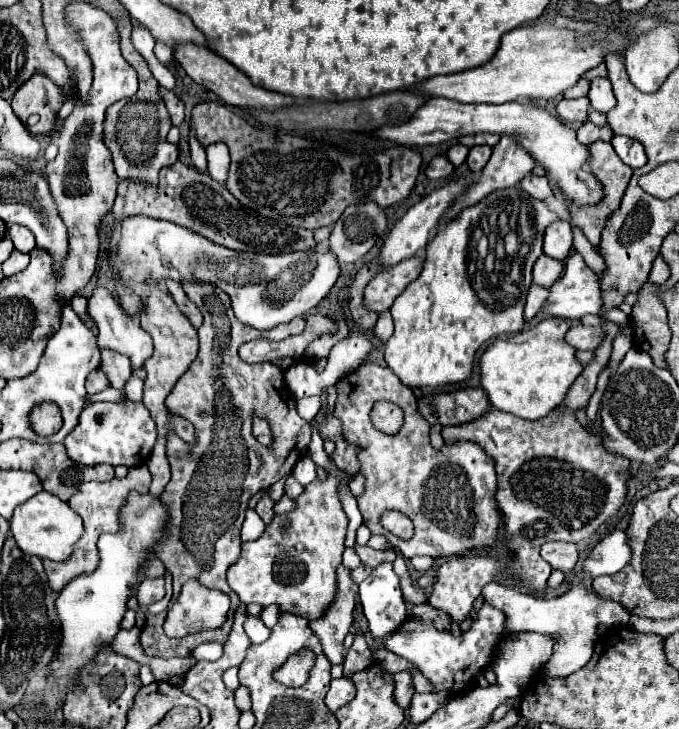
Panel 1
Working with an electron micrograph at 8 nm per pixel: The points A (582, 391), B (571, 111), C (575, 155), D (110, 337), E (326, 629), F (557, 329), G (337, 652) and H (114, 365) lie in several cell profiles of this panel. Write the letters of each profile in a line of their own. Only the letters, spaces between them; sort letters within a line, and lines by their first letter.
A
B
C
D
E G
F
H

